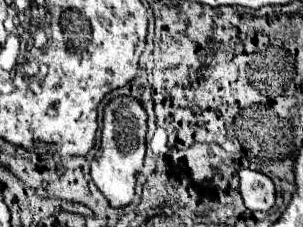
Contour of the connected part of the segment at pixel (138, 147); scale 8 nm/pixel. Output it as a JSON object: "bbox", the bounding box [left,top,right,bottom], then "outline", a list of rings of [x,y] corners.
{"bbox":[91,100,147,208],"outline":[[[123,100],[121,106],[111,102],[105,108],[103,116],[103,142],[99,156],[91,162],[91,178],[95,186],[109,200],[111,208],[123,208],[133,202],[137,174],[143,168],[145,158],[145,132],[147,132],[147,114],[137,100]]]}

